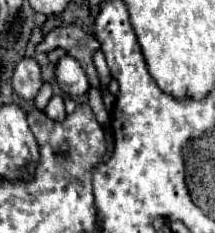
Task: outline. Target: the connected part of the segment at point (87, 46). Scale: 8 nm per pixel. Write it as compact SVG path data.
M76 25L58 27L58 29L52 29L40 45L36 45L36 51L48 53L58 47L62 47L68 55L72 55L82 65L82 69L94 69L92 53L100 47L100 43L96 41L94 35L84 33Z

